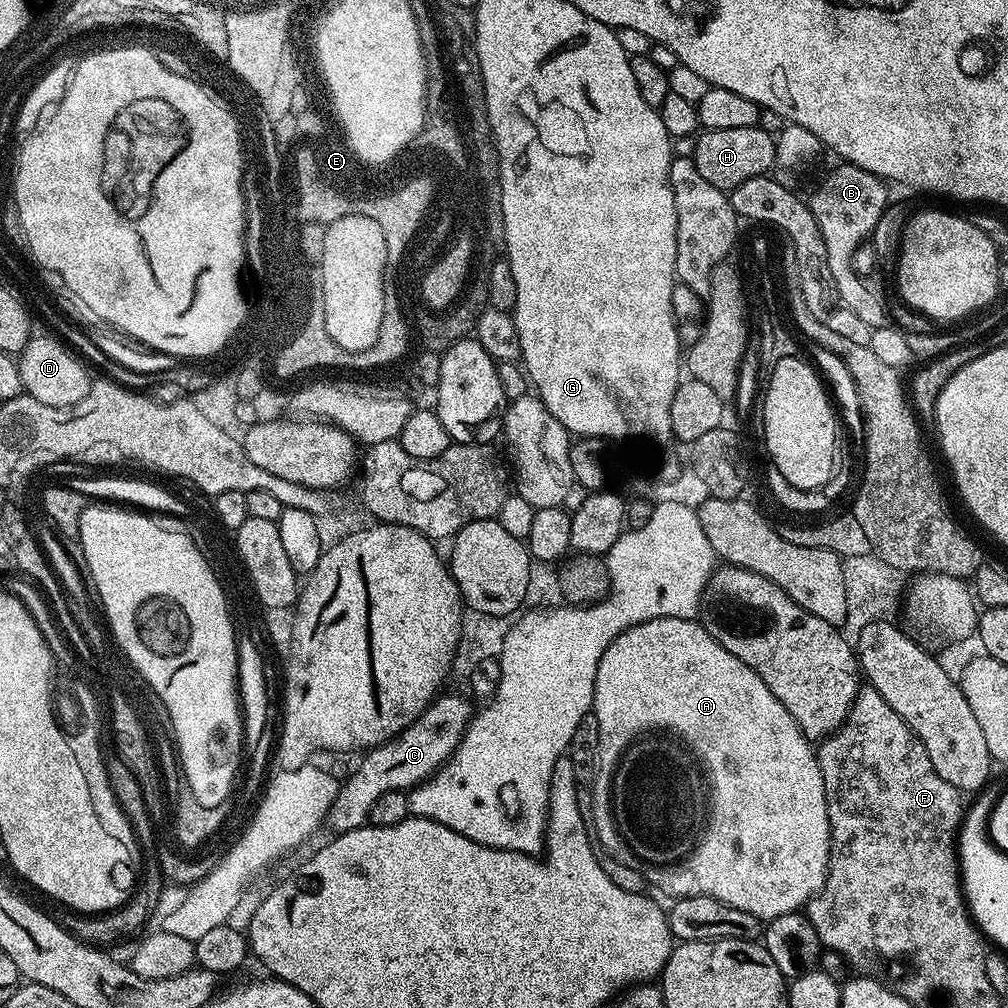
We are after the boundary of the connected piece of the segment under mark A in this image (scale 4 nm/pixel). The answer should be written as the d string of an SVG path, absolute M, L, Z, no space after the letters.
M663 616L662 618L647 620L638 626L628 628L622 634L618 634L618 638L614 638L614 642L610 642L610 646L606 648L606 654L602 654L602 658L598 662L598 678L594 680L594 702L592 703L591 715L598 718L600 741L598 742L598 766L594 770L590 789L590 795L592 795L590 824L594 831L595 843L599 847L605 848L612 857L618 858L618 862L626 862L626 866L634 866L635 868L640 868L642 864L641 860L632 853L632 849L624 843L624 838L616 826L616 817L612 815L612 773L616 771L616 765L619 764L620 757L624 755L629 744L637 738L651 733L648 732L651 728L669 728L672 731L669 733L682 738L683 743L695 753L699 763L705 768L710 787L710 811L706 816L704 834L700 837L696 849L677 864L645 863L642 871L646 882L653 889L657 888L662 895L668 896L667 898L677 900L691 896L718 898L718 902L738 906L738 910L746 910L746 914L754 914L762 922L773 920L782 914L801 911L812 897L819 894L826 882L832 839L830 838L830 818L826 810L826 786L822 782L822 770L816 757L817 749L814 747L813 741L804 737L798 722L794 722L794 718L790 718L790 710L786 710L786 706L782 706L782 702L778 702L778 698L774 698L774 694L770 694L770 686L766 686L766 682L762 682L762 678L758 678L758 674L754 674L754 670L750 670L750 666L746 666L746 662L734 658L734 654L730 654L730 650L726 650L726 646L718 643L706 631L703 623L696 620Z

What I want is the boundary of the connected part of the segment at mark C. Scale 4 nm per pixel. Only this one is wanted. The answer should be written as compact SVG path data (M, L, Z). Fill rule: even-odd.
M456 692L443 696L433 700L428 709L406 730L392 736L385 744L367 749L359 757L360 765L341 783L338 798L334 798L328 811L326 824L333 828L333 833L365 827L370 810L374 810L374 802L378 802L382 794L415 788L435 776L440 767L450 759L462 742L464 731L473 718L474 707L472 708L466 697L459 696Z

